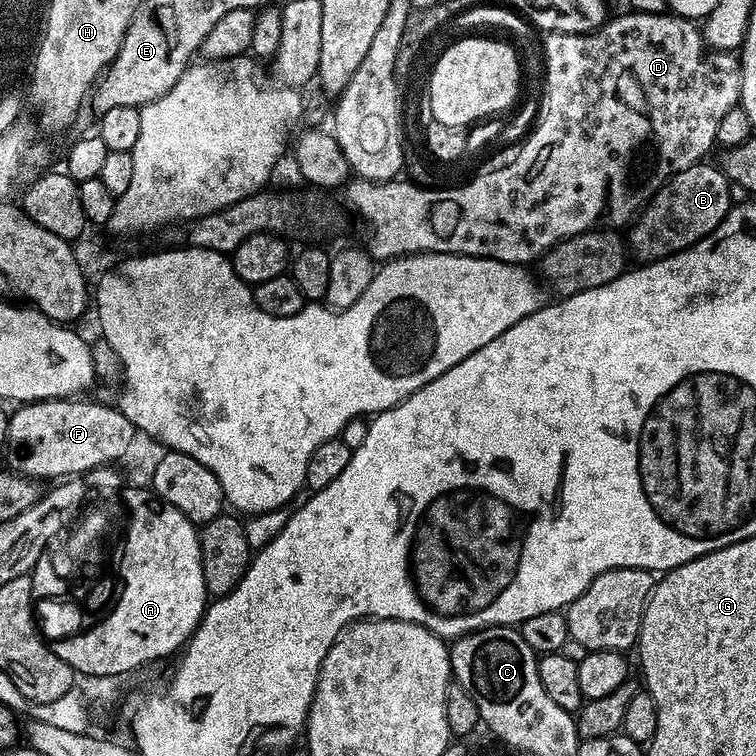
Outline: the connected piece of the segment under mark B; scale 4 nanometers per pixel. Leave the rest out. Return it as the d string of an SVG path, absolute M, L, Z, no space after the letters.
M708 163L695 164L673 176L635 217L632 233L627 233L626 240L631 251L641 256L641 261L662 260L676 252L683 252L709 236L733 208L733 185L724 175L723 167L716 165L715 168Z

